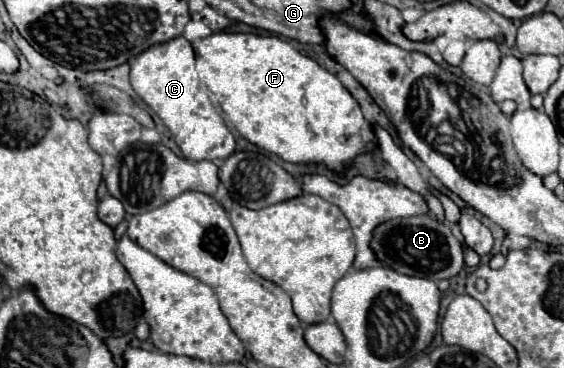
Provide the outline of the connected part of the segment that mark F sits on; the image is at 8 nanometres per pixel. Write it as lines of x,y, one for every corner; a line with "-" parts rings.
212,33
210,37
204,37
204,39
200,39
200,41
196,43
196,69
198,69
200,79
204,81
204,85
220,99
222,111
224,111
226,117
234,123
234,127
236,127
250,143
254,143
254,145
258,145
260,149
266,149
266,151
278,155
278,157
284,159
284,161
290,161
290,163
312,163
312,161
316,161
316,163
324,163
324,165
330,167
332,171
340,173
346,165
352,163
352,159
354,159
358,153
370,153
370,151
374,151
374,147
376,147
374,127
364,119
358,101
356,101
356,99
352,97
352,93
340,83
340,79
338,79
334,73
330,73
330,71
326,71
324,67
320,67
314,59
310,59
310,57
298,53
290,43
278,39
276,35
264,37
264,35
252,35
252,33

